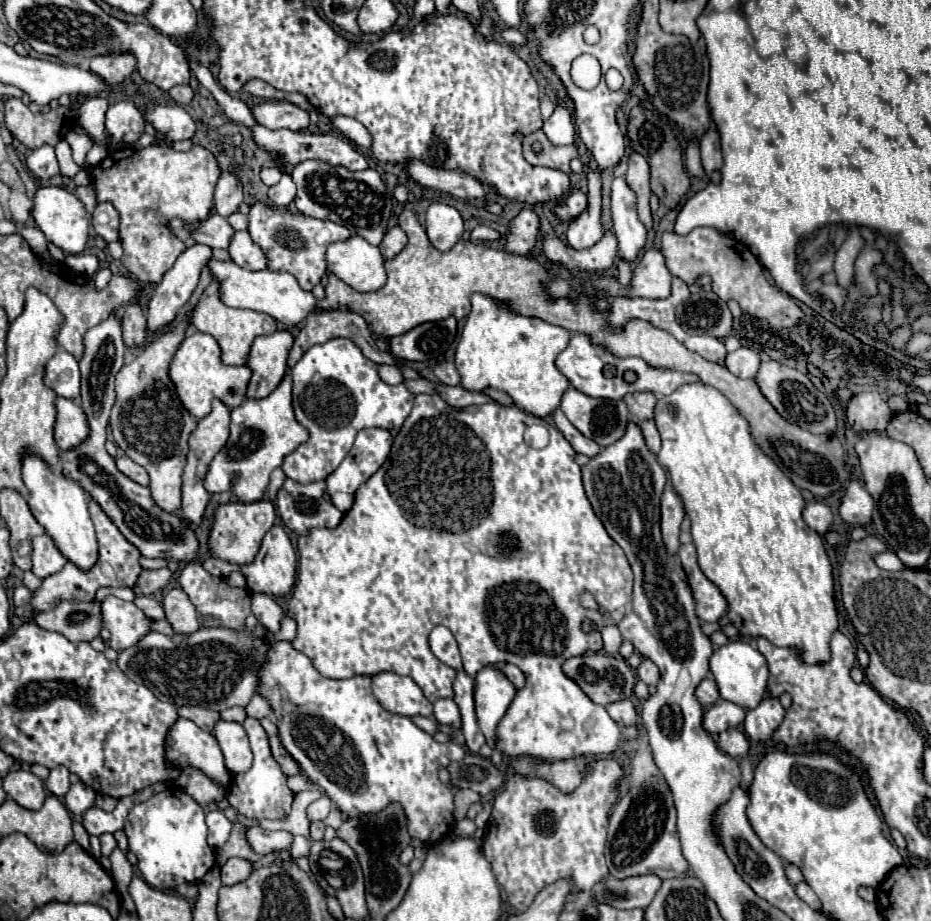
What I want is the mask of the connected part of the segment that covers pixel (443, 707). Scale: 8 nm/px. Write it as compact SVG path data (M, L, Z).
M439 699L433 703L435 707L435 719L443 725L453 725L453 727L461 727L461 715L459 715L459 707L453 699Z

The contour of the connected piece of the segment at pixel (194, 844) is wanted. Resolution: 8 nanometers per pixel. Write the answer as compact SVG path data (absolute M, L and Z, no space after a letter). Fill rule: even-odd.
M175 785L137 803L129 811L123 831L129 837L129 849L137 855L137 867L143 879L155 889L197 883L215 865L215 851L207 845L205 811L193 797Z

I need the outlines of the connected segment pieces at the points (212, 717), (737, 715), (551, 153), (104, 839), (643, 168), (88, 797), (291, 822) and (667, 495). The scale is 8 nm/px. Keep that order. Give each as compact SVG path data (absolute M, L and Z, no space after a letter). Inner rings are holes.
M181 707L179 709L179 717L191 719L193 723L197 723L203 731L213 733L215 723L219 721L219 713L211 711L211 709L203 709L203 707Z
M717 701L711 709L707 709L705 713L705 729L715 735L715 733L721 733L721 727L723 729L731 729L731 727L739 727L743 725L743 719L745 719L747 711L731 701Z
M539 129L531 135L525 137L525 159L527 163L533 163L533 165L539 165L539 167L551 167L551 169L559 169L563 173L571 173L571 159L579 157L579 151L577 151L577 145L569 145L569 147L557 147L553 145L545 133ZM533 141L541 141L541 145L545 147L545 151L537 157L533 151L531 151L531 145Z
M103 833L99 837L99 841L101 841L101 855L105 855L105 857L109 857L111 851L117 847L117 841L115 841L115 837L111 833Z
M631 151L629 159L627 159L627 183L629 187L633 187L635 195L637 195L637 207L639 207L639 215L641 215L641 221L647 225L647 229L651 229L653 225L653 219L651 219L651 209L649 209L649 195L651 195L651 189L649 189L649 165L647 165L647 159L635 151Z
M75 783L75 785L71 785L71 789L69 789L69 793L65 795L65 807L71 811L71 813L85 813L87 809L91 809L93 805L95 805L95 797L97 797L97 793L91 789L91 787L87 787L85 783Z
M307 790L295 794L290 814L284 823L276 823L274 820L263 819L260 826L268 831L285 830L293 835L309 837L310 822L306 809L309 804L319 798L319 790Z
M665 489L661 497L661 533L669 553L677 553L679 549L679 527L685 517L683 501L673 489Z

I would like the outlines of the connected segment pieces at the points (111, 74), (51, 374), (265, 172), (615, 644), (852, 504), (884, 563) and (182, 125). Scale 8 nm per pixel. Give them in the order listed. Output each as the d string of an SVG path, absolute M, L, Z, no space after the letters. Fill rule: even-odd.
M117 53L117 55L97 55L91 59L91 71L101 75L107 83L123 83L135 71L133 53Z
M59 349L57 355L45 367L45 383L59 395L67 399L79 399L79 363L77 359Z
M265 167L265 169L261 169L261 181L265 183L265 185L277 185L279 183L279 179L281 179L281 171L279 169L275 169L275 167Z
M609 625L609 627L603 627L599 629L601 637L603 637L603 649L609 653L609 655L617 655L619 653L619 647L621 647L621 633L615 625Z
M857 481L849 483L849 489L841 499L839 515L843 521L847 521L849 525L855 525L855 527L865 527L871 523L873 497L861 483L857 483Z
M881 553L881 555L877 555L875 561L877 561L877 565L881 569L887 569L887 571L897 571L897 569L903 569L905 567L895 553Z
M151 103L145 117L147 117L147 121L153 123L153 127L161 135L165 135L171 141L191 139L195 135L195 121L179 105L165 105L163 107L163 105Z

